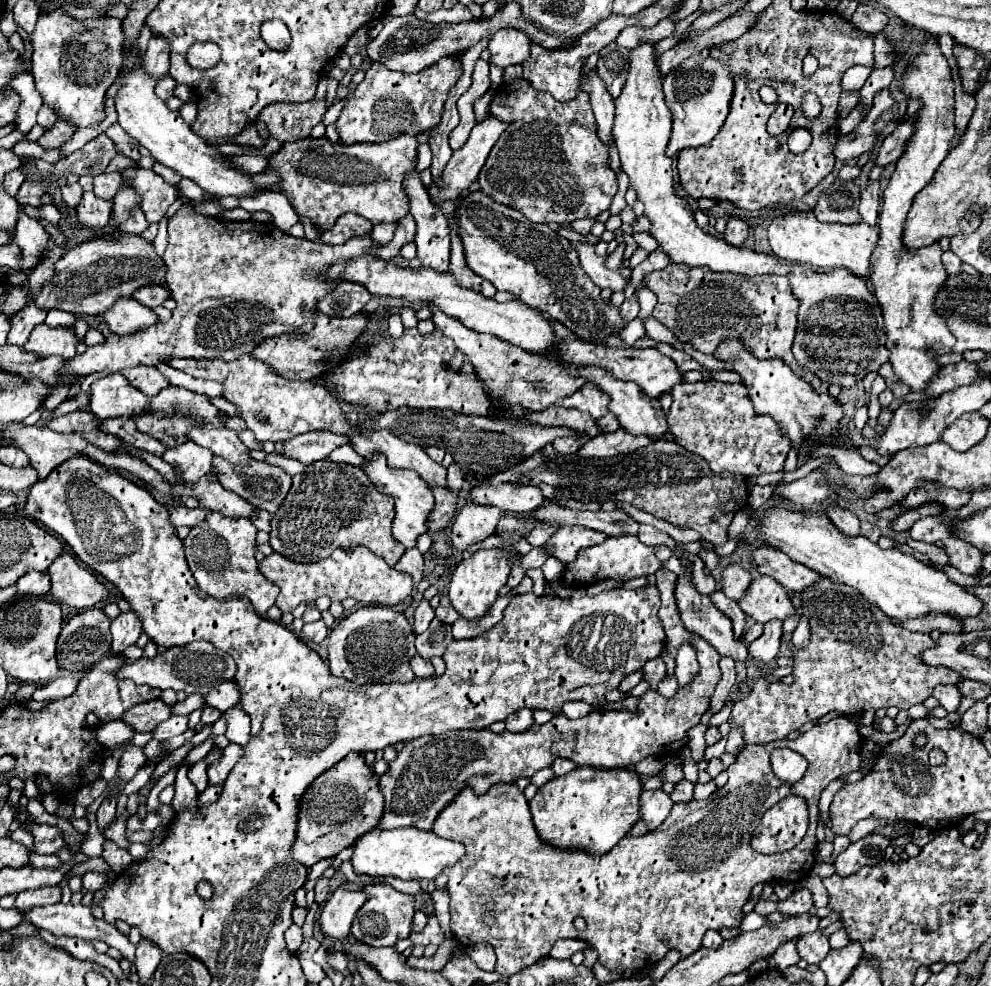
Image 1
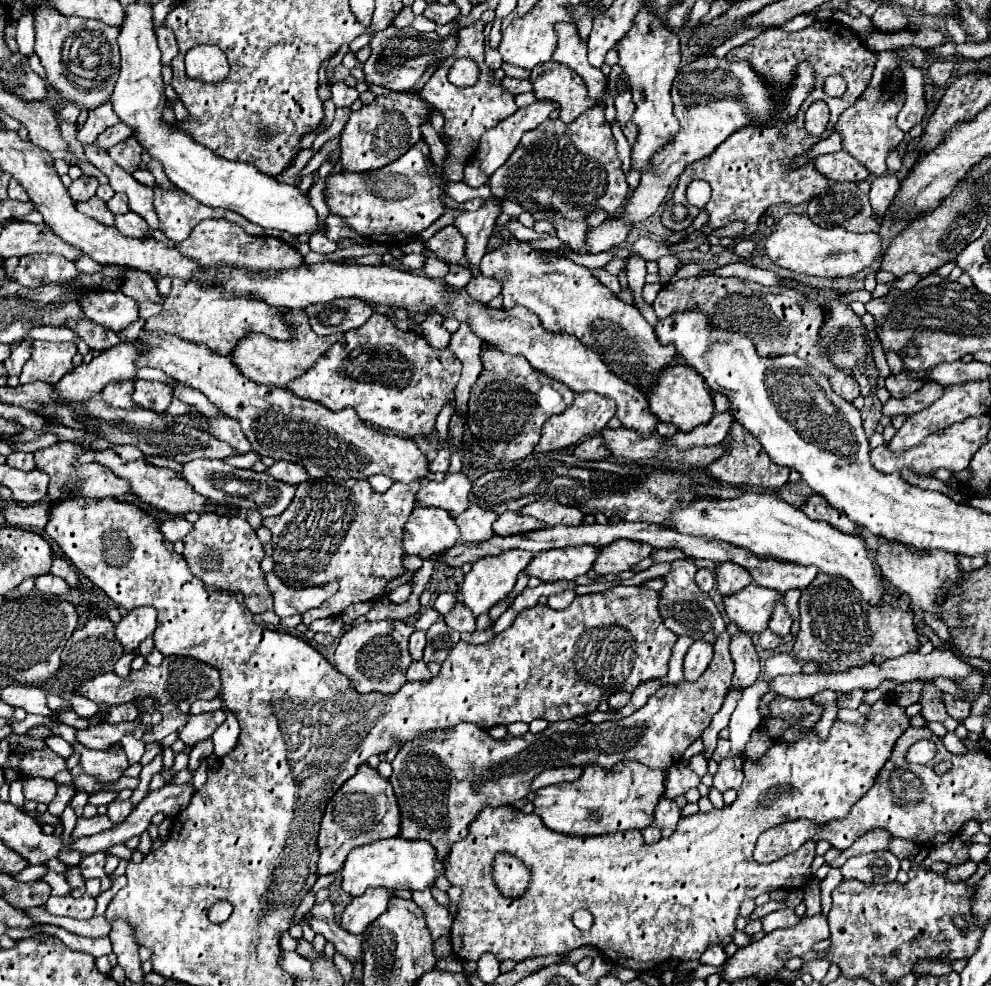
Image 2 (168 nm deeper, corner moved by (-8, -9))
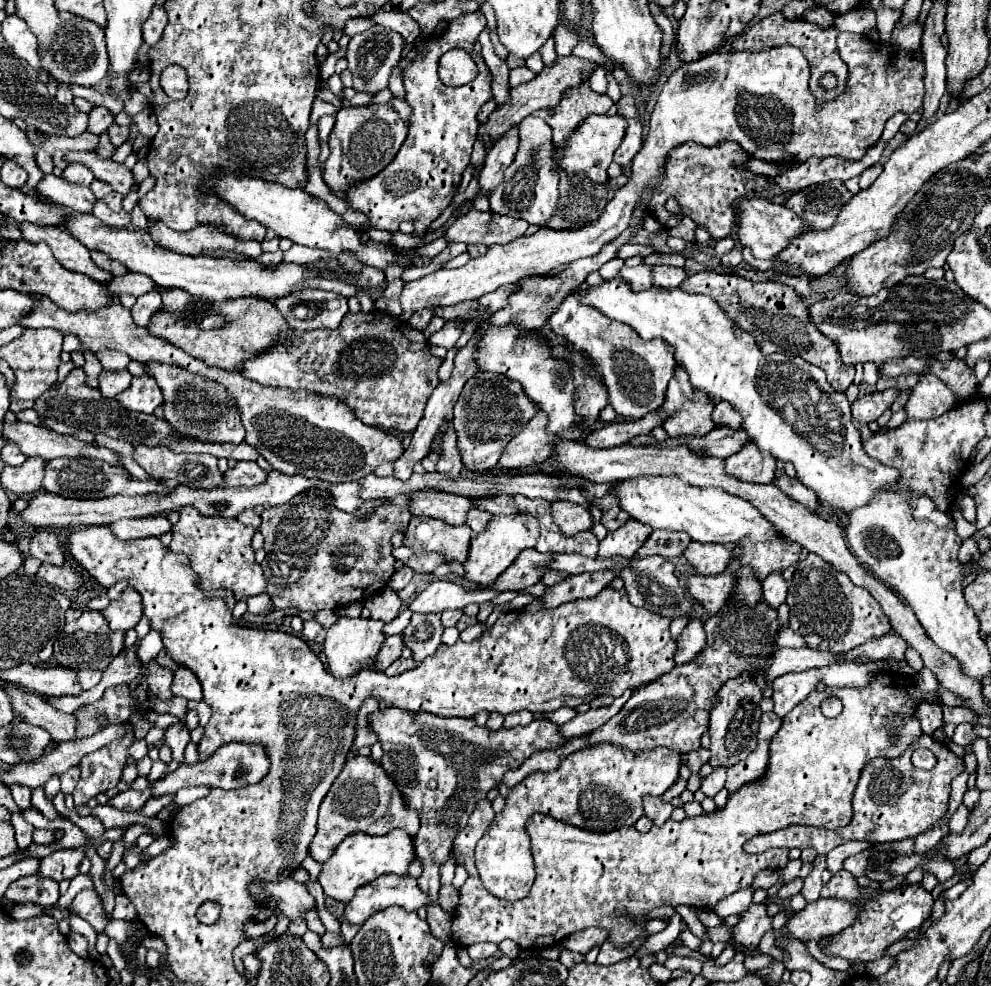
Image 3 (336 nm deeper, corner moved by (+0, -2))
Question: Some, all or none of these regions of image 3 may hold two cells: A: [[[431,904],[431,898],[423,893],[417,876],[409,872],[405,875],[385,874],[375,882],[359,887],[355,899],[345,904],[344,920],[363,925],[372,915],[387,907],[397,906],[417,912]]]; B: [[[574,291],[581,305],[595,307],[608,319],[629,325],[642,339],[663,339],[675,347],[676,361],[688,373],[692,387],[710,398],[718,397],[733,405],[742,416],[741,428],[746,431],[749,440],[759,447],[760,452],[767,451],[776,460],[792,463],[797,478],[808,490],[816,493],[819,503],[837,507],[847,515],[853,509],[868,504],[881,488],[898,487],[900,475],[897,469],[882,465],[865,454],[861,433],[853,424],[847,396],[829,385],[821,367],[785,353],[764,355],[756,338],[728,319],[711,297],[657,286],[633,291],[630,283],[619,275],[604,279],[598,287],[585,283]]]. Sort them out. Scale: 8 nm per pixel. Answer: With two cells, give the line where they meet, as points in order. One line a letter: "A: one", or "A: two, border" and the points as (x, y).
A: one
B: one

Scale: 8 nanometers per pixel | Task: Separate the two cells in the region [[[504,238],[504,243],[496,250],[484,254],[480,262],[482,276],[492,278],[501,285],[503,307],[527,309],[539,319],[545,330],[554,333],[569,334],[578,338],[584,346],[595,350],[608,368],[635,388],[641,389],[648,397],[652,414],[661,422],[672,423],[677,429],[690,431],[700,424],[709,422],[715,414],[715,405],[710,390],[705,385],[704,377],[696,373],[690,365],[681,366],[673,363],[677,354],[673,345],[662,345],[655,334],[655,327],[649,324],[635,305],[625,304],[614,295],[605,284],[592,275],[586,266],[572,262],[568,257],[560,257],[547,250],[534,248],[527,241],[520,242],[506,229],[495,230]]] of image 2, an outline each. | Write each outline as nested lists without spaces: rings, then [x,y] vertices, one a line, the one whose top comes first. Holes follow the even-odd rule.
[[[506,229],[495,230],[504,238],[504,243],[496,250],[484,254],[480,262],[482,276],[492,278],[501,285],[503,307],[511,310],[514,307],[527,309],[539,319],[545,330],[554,333],[569,334],[578,338],[584,346],[595,350],[608,368],[623,378],[635,388],[645,391],[653,382],[653,375],[659,373],[664,367],[673,365],[673,358],[677,354],[673,345],[662,345],[655,334],[655,327],[649,324],[635,305],[625,304],[618,296],[614,295],[605,284],[592,275],[586,266],[572,262],[568,257],[560,257],[547,250],[534,248],[527,241],[520,242]]]
[[[673,363],[655,373],[653,382],[645,389],[652,414],[661,422],[672,423],[677,429],[690,431],[700,424],[709,422],[715,414],[715,405],[710,390],[705,385],[704,377],[696,373],[690,365],[681,366]]]

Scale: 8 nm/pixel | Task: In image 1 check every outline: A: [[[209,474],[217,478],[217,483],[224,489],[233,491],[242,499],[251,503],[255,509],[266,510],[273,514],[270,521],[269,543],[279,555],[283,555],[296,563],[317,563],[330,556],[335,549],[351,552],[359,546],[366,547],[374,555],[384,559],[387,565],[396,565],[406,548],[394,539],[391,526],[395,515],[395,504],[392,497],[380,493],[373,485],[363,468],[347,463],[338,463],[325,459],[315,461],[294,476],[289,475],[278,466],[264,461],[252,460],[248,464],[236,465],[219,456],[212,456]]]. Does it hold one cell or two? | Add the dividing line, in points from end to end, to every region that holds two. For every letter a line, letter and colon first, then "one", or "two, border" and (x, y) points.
A: two, border (292, 476), (290, 488), (283, 501), (272, 513)

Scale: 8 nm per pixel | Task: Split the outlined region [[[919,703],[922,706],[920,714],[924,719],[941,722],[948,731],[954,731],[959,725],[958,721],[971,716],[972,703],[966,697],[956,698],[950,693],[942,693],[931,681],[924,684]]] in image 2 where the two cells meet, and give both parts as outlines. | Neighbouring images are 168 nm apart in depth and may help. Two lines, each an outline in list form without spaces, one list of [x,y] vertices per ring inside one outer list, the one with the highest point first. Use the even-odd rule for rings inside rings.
[[[927,681],[924,684],[919,703],[922,706],[920,714],[927,721],[941,722],[948,731],[954,731],[959,725],[958,721],[947,715],[942,690],[938,690],[934,682]]]
[[[943,693],[943,700],[947,715],[954,718],[954,720],[960,721],[971,716],[972,703],[969,703],[966,697],[956,698],[950,693]]]

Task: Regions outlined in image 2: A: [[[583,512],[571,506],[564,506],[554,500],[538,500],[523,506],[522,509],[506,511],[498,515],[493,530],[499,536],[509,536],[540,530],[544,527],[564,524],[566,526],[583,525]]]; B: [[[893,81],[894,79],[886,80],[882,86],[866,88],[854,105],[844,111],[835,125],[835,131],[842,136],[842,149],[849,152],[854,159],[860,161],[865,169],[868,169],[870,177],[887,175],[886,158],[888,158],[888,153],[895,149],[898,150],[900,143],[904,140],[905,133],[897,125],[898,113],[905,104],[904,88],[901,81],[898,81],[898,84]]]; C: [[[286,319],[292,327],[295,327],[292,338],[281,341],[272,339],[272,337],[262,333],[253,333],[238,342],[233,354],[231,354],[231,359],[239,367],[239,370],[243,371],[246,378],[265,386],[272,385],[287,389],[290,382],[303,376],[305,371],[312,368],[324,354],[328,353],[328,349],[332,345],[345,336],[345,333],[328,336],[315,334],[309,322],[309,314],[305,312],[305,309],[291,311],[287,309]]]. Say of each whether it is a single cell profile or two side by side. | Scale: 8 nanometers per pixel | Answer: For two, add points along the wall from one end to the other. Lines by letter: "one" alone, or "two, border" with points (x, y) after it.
A: two, border (516, 511), (524, 516), (533, 516), (541, 519), (547, 526)
B: one
C: one

